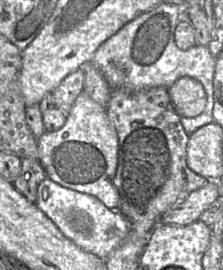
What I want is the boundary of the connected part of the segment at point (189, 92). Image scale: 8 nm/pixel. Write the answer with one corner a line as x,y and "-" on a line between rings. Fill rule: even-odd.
191,77
179,78
168,89
176,112
181,117
195,118
203,113
207,105
207,95
203,85

